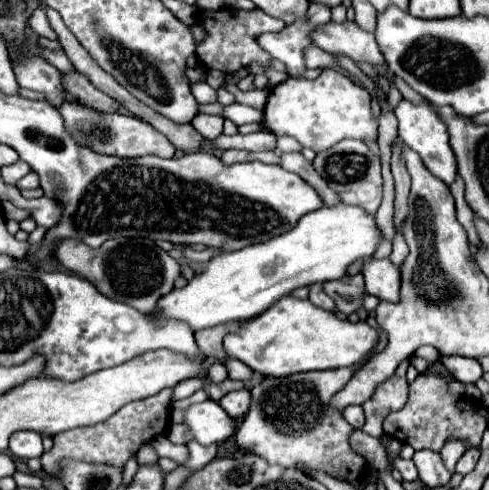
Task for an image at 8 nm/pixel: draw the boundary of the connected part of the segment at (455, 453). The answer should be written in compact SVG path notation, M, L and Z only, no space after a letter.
M449 440L449 442L443 446L441 458L443 458L445 466L447 466L451 472L455 472L455 462L463 456L465 450L467 450L467 444L463 444L461 440Z

